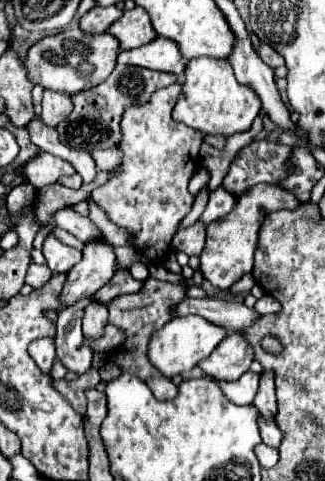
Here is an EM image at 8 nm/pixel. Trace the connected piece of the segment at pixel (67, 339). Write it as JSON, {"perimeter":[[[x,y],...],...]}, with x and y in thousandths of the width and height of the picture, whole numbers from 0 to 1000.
{"perimeter":[[[258,622],[228,638],[185,647],[172,672],[172,696],[166,696],[178,746],[203,755],[209,771],[234,771],[234,775],[258,775],[283,759],[283,742],[289,742],[289,730],[265,730],[265,721],[252,717],[252,651],[265,626],[277,622]]]}

